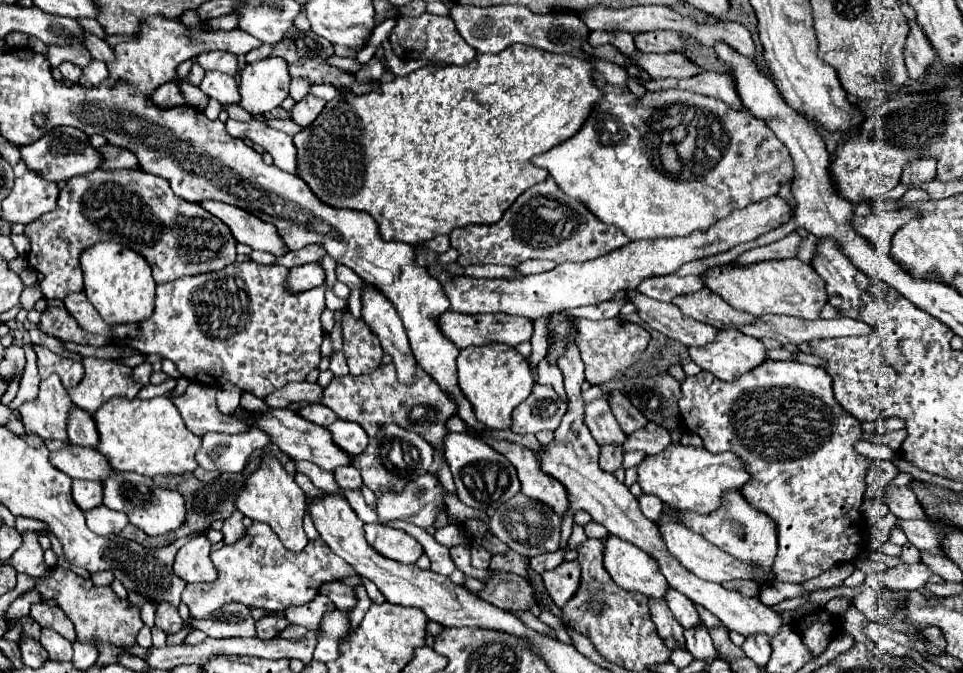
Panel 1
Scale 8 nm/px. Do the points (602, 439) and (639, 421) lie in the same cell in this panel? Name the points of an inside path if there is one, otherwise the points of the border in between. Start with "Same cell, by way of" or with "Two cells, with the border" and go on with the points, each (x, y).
Two cells, with the border (608, 396), (611, 410), (614, 412), (621, 430), (628, 435)

